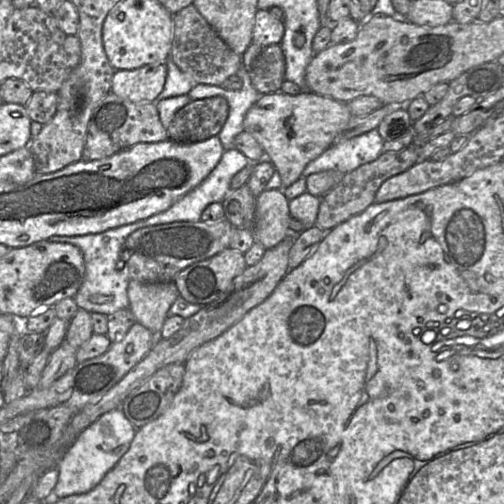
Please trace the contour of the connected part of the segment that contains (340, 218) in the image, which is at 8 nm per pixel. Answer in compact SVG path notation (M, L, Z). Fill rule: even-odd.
M412 143L408 148L401 151L383 152L376 160L345 174L334 188L321 197L314 226L323 231L330 231L351 217L363 212L375 203L376 193L384 181L407 171L420 161L420 148Z

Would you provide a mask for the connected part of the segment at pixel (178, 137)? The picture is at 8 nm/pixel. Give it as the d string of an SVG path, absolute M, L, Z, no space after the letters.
M220 96L192 100L173 116L168 139L176 143L197 143L217 136L229 113L228 101Z

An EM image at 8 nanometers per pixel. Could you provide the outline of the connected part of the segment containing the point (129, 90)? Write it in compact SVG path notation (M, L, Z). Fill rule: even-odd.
M166 63L144 65L132 70L116 70L111 92L134 103L155 102L167 76Z

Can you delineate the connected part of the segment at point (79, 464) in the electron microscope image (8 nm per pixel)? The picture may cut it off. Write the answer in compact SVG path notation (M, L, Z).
M120 408L100 416L80 433L62 455L57 464L58 480L53 493L59 498L63 498L74 494L87 493L95 488L106 473L127 452L136 434L136 430Z

